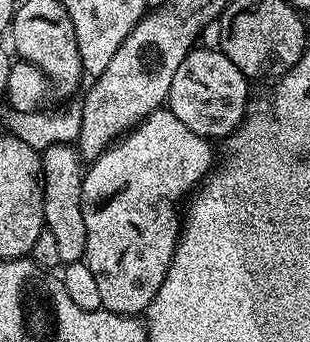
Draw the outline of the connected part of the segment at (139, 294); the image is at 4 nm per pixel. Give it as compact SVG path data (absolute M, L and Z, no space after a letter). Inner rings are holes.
M159 109L153 111L139 127L126 132L100 158L85 168L82 176L82 208L86 230L84 262L96 277L100 301L105 310L117 315L138 317L150 308L156 293L160 293L168 265L175 260L174 250L180 234L178 202L182 198L185 200L211 174L215 163L214 151L210 147L213 147L211 140L192 133L192 129L188 129L188 125L184 125L184 121L180 121L180 117L168 109Z

